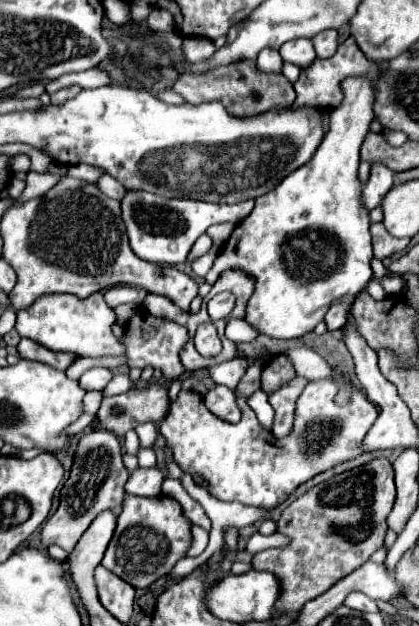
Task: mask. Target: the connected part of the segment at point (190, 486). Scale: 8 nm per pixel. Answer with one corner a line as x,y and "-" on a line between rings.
164,447
164,461
166,461
166,469
168,469
168,477
174,477
174,479
178,479
182,485
184,485
184,489
190,493
190,497
194,497
202,507
204,507
204,511
206,511
206,515
210,517
210,521
212,521
212,529
210,529
210,543
208,543
208,547
206,547
206,551
202,553
202,555
198,555
198,557
192,557
192,559
186,559
184,557
184,561
178,565
178,567
174,567
172,569
172,573
170,573
170,577
176,577
176,575
190,575
196,567
200,567
200,565
204,565
214,553
220,553
222,549
224,549
224,545
226,545
226,531
230,529
230,527
236,527
236,529
240,529
240,527
244,527
244,525
250,525
250,523
254,523
254,521
258,521
258,519
262,519
264,517
264,513
266,513
266,509
258,509
258,507
246,507
246,505
240,505
240,503
222,503
220,499
214,499
204,487
198,487
196,483
194,483
194,479
190,479
190,475
186,475
174,461
172,461
172,451
170,451
170,447

